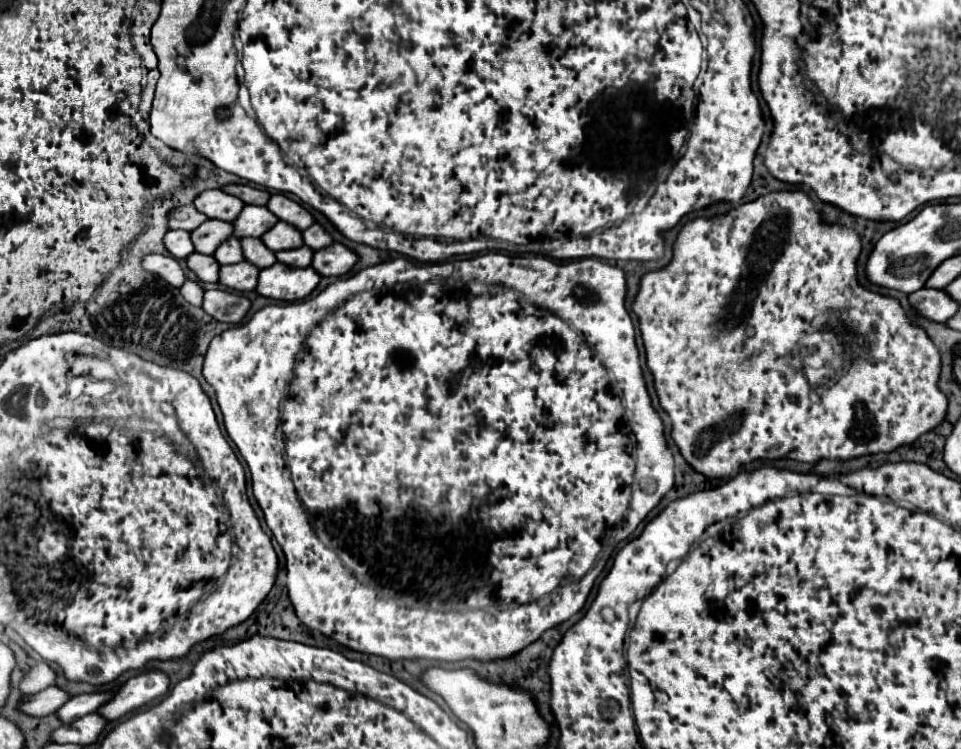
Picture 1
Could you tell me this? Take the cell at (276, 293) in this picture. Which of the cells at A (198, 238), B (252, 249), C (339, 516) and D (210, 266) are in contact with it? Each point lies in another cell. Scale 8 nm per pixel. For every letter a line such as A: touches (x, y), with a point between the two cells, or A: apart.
A: apart
B: touches (268, 266)
C: touches (297, 300)
D: apart

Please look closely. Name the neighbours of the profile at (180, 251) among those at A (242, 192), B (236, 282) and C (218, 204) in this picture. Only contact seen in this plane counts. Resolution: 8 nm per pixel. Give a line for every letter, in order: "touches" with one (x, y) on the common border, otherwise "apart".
A: apart
B: apart
C: apart

